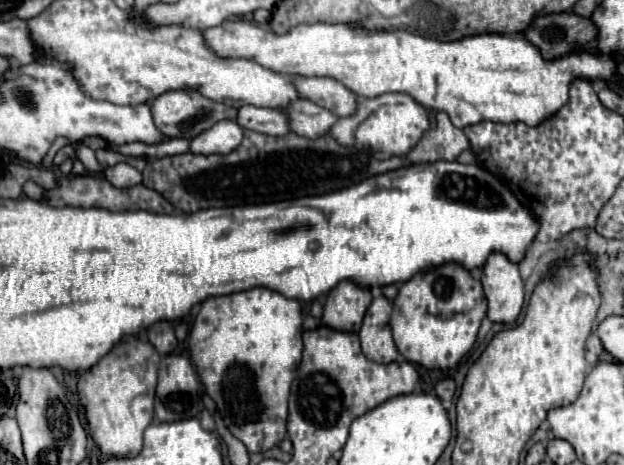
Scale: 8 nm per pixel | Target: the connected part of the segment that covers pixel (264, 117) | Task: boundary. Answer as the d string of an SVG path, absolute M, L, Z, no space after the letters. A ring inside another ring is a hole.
M240 107L238 125L264 135L286 135L290 131L290 119L284 111L264 109L264 107Z

